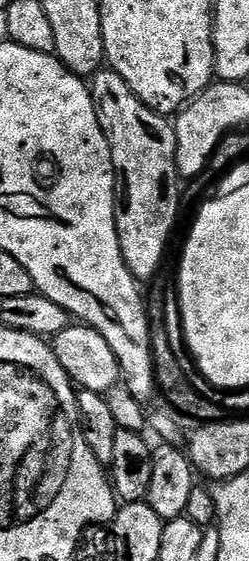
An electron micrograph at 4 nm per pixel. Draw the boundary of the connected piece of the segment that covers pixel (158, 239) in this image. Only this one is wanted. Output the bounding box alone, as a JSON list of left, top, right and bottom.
[89,72,181,282]

